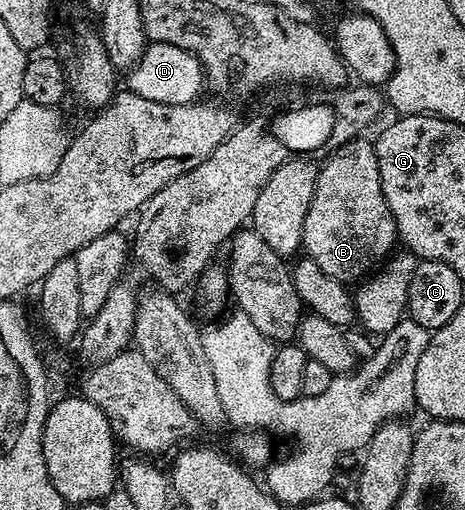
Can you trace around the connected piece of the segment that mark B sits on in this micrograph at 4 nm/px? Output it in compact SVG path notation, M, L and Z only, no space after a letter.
M360 136L334 147L333 153L327 163L319 166L313 204L309 204L309 216L305 216L302 249L325 276L344 284L358 283L396 249L395 221L381 192L374 141Z

